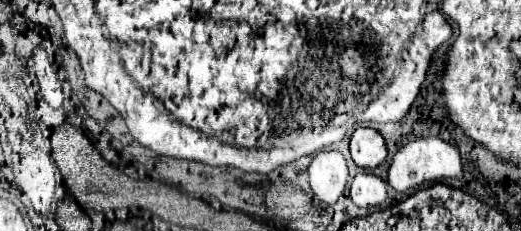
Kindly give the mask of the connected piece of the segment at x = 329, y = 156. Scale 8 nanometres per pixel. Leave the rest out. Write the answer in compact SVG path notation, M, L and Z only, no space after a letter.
M319 152L307 168L311 190L319 200L337 200L347 184L347 164L339 152Z

